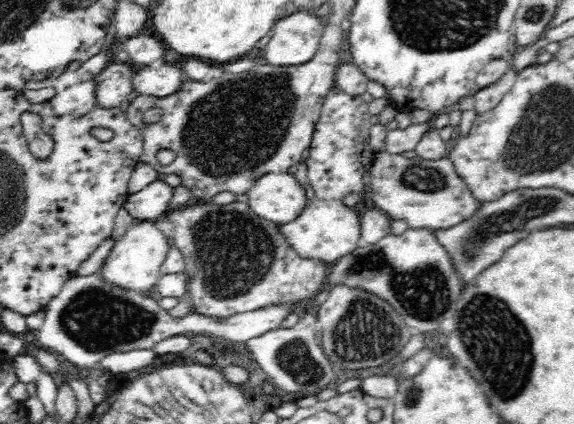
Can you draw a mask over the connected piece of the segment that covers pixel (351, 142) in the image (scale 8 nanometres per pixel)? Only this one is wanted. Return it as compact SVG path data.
M337 86L329 91L305 161L307 178L317 197L326 200L339 200L341 197L343 200L350 192L359 193L365 187L363 174L369 172L376 158L376 153L370 150L369 128L373 124L367 105L363 98L351 96Z

